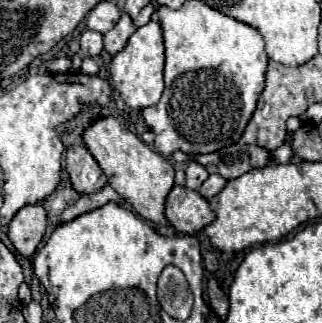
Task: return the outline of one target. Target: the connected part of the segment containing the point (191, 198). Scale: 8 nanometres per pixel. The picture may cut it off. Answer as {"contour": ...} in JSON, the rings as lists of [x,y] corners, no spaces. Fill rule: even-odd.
{"contour":[[[174,186],[166,198],[166,218],[180,234],[196,234],[214,222],[208,200],[194,190]]]}

